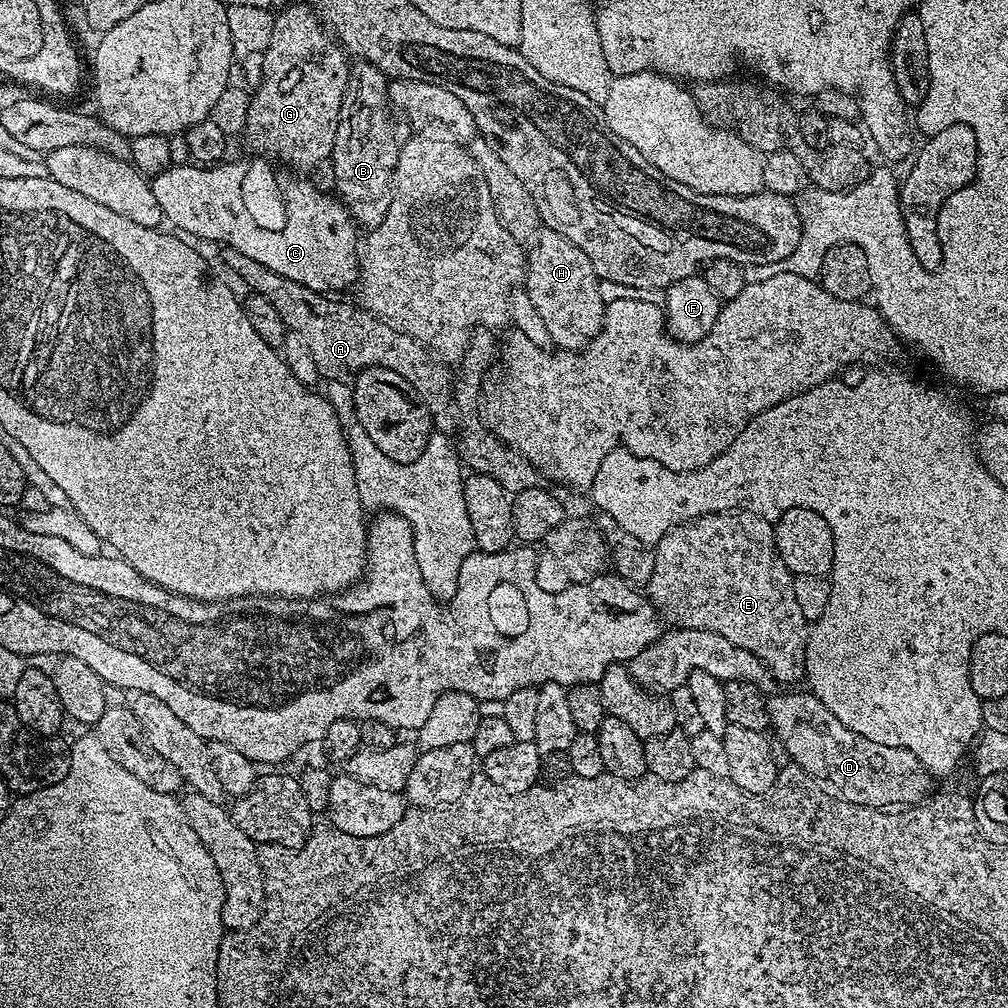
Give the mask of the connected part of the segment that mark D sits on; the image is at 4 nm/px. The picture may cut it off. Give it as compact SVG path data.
M788 690L785 696L767 697L768 722L771 731L776 731L775 739L778 744L780 739L781 746L788 751L787 759L791 763L806 770L806 774L810 774L815 780L827 786L841 800L849 800L867 808L896 810L901 806L911 806L928 799L933 791L934 777L920 765L914 754L910 754L910 750L882 742L870 742L870 738L862 734L854 734L854 730L842 726L842 722L838 722L838 718L834 718L834 714L830 714L826 706L822 706L820 699L811 690L792 691L796 690Z

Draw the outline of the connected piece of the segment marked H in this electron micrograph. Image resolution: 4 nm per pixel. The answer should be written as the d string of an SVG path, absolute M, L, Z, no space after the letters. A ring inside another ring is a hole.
M544 230L531 241L526 252L526 275L522 281L523 287L530 294L530 302L534 302L542 322L546 322L546 330L550 330L552 344L557 349L579 353L588 347L589 340L597 336L604 324L606 303L599 294L600 277L596 275L594 266L578 246L574 246L562 234Z

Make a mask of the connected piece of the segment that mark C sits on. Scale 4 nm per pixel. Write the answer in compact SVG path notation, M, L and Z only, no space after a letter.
M232 159L211 166L197 166L189 162L170 167L162 174L151 177L152 193L154 198L158 198L158 206L162 206L164 220L172 223L171 227L185 237L197 236L200 240L213 240L216 246L238 250L238 254L246 254L246 258L262 262L266 270L282 274L282 278L290 278L315 292L340 294L343 288L350 287L355 280L357 283L358 225L341 200L335 195L327 196L319 192L308 180L298 181L289 190L288 197L284 197L280 180L272 169L275 167L267 159Z

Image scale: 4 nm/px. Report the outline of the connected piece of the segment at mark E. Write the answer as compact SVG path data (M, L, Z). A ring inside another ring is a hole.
M741 511L739 514L717 514L714 516L699 516L697 520L689 520L687 524L680 524L671 528L654 546L654 574L650 574L650 582L646 586L646 595L652 601L656 611L660 613L669 625L676 628L705 628L711 632L722 634L726 642L754 654L762 661L765 668L773 677L785 680L788 686L792 686L796 679L803 677L808 662L808 633L810 621L804 617L794 595L794 582L792 571L782 562L782 558L776 552L776 529L773 521L763 520L760 516L754 516L750 512Z

